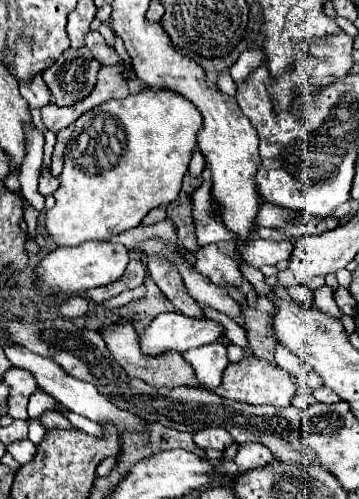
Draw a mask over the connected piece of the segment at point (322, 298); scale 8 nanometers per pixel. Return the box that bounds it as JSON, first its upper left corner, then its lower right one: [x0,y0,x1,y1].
[315,285,341,319]

